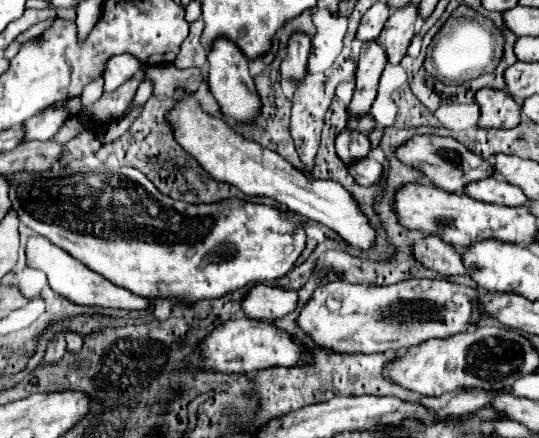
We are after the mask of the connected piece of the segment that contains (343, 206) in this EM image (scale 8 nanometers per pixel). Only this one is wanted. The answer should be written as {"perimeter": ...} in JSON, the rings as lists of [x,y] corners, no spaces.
{"perimeter":[[[182,94],[178,98],[176,108],[168,114],[168,122],[172,124],[174,136],[180,142],[180,146],[190,156],[194,156],[214,180],[228,182],[240,188],[248,196],[274,198],[276,202],[288,206],[290,210],[300,212],[304,218],[332,228],[352,246],[366,250],[374,244],[374,238],[376,238],[374,230],[370,228],[368,220],[360,212],[356,200],[338,182],[332,182],[332,180],[312,182],[276,152],[262,148],[260,144],[252,140],[242,138],[220,116],[212,116],[204,112],[200,102],[194,100],[192,96]]]}

